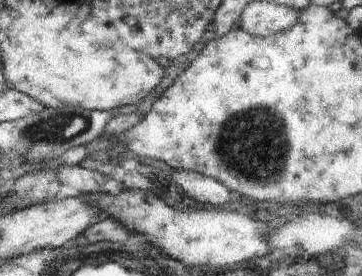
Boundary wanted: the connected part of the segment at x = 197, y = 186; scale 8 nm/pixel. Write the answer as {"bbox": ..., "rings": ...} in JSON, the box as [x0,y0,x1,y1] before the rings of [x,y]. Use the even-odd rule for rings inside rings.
{"bbox":[169,169,230,207],"rings":[[[184,169],[173,171],[169,177],[173,177],[173,181],[199,203],[209,203],[217,207],[230,201],[230,189],[215,178]]]}

